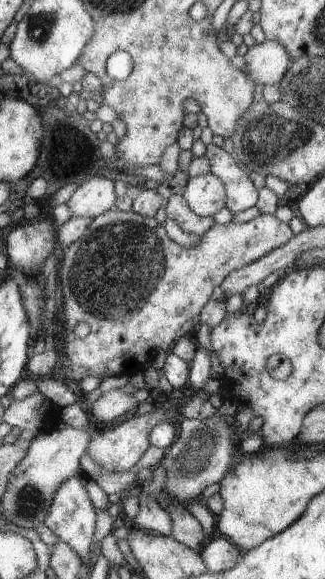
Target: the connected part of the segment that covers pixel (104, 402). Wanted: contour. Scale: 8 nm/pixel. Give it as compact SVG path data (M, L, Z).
M120 389L110 390L102 394L92 403L90 415L92 415L98 423L110 423L110 421L118 419L120 415L124 415L126 411L138 405L132 396L132 393L126 395Z

